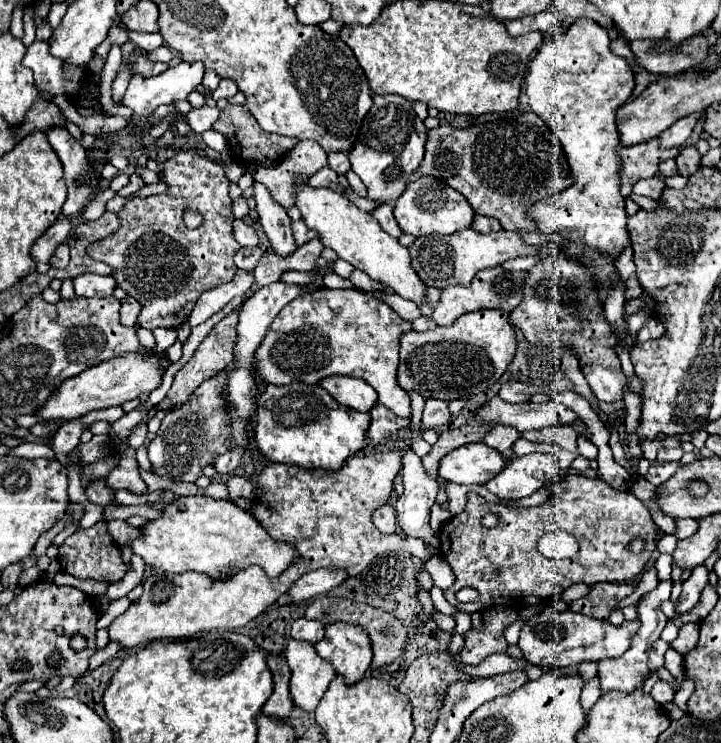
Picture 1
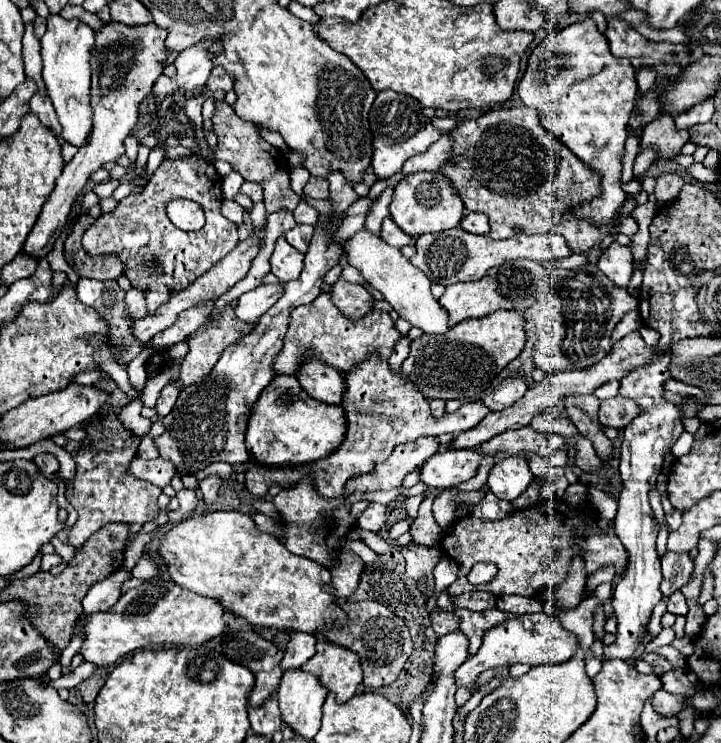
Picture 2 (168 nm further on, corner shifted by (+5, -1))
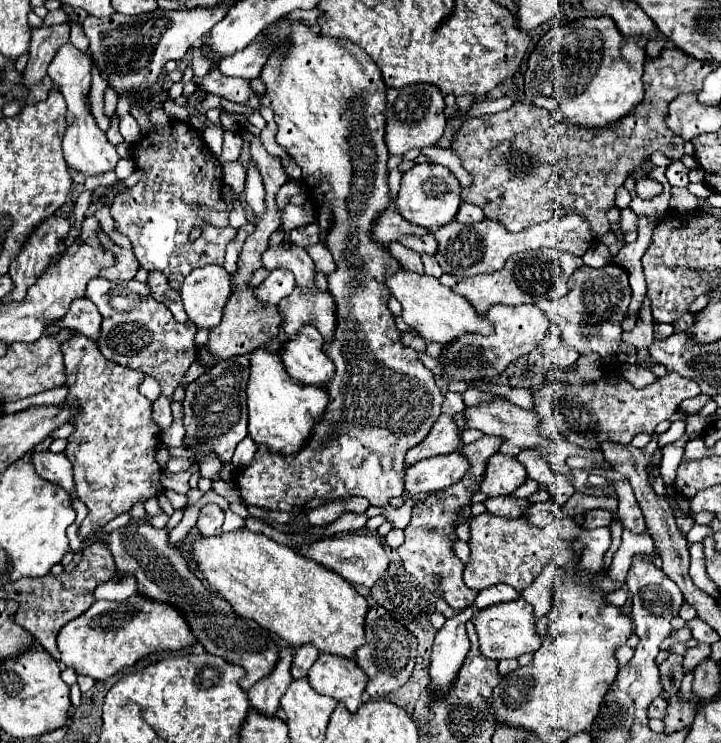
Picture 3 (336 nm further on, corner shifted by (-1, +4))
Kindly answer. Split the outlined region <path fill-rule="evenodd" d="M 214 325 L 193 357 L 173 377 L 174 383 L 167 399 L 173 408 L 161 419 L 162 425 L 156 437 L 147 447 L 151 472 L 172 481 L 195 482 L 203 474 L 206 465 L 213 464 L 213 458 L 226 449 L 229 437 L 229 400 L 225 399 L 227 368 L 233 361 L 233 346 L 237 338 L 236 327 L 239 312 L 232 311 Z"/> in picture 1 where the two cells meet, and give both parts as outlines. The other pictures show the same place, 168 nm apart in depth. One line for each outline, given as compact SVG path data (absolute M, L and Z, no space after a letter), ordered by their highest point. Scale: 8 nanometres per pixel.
M237 310L232 311L228 315L225 315L218 324L214 325L206 338L200 343L200 346L194 351L193 357L182 369L173 377L174 383L168 391L167 399L171 401L173 408L185 405L186 401L190 399L190 396L196 388L203 382L215 377L223 370L227 370L231 366L233 361L233 346L237 338L236 327L239 320L239 312Z
M227 370L203 381L192 393L185 405L172 408L161 419L162 425L156 437L147 447L151 472L172 481L195 482L203 474L206 465L213 464L213 458L226 449L229 437L229 400L225 399Z

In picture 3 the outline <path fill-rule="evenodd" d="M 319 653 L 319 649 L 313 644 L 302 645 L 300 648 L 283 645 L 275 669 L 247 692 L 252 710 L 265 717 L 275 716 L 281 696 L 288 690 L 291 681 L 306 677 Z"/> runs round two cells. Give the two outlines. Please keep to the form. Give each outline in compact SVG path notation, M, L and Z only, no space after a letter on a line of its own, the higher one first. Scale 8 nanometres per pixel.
M290 644L283 645L275 669L249 689L247 695L252 710L265 717L275 716L280 707L281 696L288 690L291 681L294 681L291 675L293 654L294 647Z
M306 644L302 645L300 648L294 648L291 664L291 675L293 680L306 677L309 668L314 665L319 653L319 649L313 644Z

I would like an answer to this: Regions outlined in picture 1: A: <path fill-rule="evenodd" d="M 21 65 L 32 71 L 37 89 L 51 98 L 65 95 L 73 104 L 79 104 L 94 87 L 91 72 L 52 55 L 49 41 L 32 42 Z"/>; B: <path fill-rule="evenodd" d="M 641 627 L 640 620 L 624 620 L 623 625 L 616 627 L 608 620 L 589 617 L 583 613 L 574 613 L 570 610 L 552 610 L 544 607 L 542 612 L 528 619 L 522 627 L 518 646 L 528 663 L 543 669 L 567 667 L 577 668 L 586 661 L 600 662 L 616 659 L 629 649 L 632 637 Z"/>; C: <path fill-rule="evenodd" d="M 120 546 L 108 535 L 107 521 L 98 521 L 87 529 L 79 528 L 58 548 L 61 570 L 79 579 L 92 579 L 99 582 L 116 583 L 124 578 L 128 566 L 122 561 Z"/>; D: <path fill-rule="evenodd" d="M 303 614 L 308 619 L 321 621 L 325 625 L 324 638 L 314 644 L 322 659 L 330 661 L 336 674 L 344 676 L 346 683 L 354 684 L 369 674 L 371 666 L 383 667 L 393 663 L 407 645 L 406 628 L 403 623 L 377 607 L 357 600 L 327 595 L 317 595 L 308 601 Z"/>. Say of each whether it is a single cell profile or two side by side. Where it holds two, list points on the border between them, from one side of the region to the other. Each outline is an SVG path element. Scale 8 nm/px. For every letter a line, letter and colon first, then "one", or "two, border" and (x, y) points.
A: one
B: one
C: one
D: two, border (325, 626), (338, 620), (359, 624), (370, 640), (372, 664)

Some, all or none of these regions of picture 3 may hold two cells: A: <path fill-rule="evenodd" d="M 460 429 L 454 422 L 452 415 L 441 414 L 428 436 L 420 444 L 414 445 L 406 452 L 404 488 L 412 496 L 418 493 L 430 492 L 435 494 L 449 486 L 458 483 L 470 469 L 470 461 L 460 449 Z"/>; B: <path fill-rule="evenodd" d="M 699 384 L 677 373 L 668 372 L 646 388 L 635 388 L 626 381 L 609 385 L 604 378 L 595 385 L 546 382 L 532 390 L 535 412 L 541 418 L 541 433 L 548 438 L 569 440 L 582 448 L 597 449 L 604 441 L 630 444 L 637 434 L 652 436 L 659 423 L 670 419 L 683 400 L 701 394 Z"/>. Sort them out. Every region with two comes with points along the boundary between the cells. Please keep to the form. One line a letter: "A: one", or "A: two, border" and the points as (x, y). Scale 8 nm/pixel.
A: two, border (458, 450), (444, 455), (429, 456), (406, 466)
B: one

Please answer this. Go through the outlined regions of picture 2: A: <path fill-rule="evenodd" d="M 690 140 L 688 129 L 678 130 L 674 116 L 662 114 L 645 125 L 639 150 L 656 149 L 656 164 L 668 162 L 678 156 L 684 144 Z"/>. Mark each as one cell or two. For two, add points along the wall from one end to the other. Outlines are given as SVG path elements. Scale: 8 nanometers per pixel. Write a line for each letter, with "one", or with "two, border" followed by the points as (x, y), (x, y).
A: one

